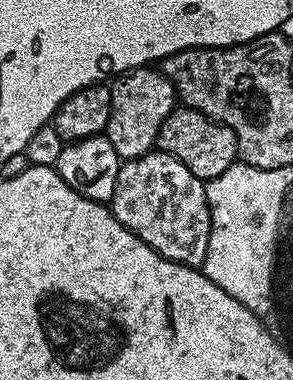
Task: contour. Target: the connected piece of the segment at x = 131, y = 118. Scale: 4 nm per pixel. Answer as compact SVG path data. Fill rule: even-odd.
M156 67L133 69L117 81L120 82L111 86L110 119L106 136L110 143L114 143L114 151L118 151L120 158L129 161L153 152L158 131L173 109L177 108L178 98L170 79L166 79Z

